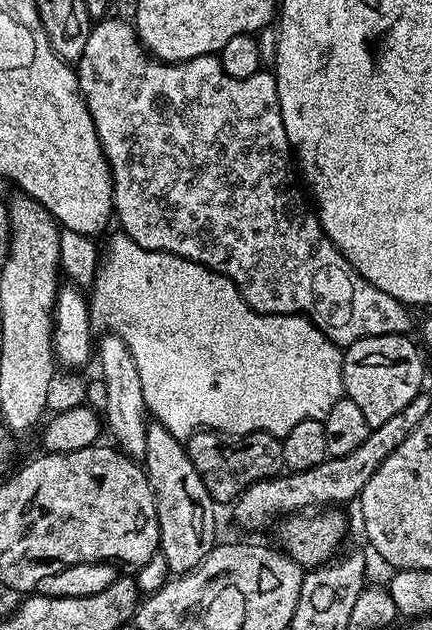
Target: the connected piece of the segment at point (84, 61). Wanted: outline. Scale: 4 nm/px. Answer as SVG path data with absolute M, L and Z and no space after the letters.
M105 17L105 18L99 18L99 19L98 19L98 20L97 20L97 22L95 22L95 23L94 23L94 24L93 24L93 26L91 26L91 28L90 28L90 32L89 32L89 33L88 33L88 41L87 41L87 42L86 42L86 44L84 44L84 53L83 53L83 54L82 54L82 55L81 55L81 57L80 57L80 58L78 58L78 61L77 61L77 64L76 64L76 70L77 70L77 73L78 73L78 84L79 84L79 85L80 85L80 93L81 93L81 94L82 94L82 96L83 96L83 97L84 97L84 101L85 101L85 102L86 102L86 104L87 104L87 105L88 105L88 113L90 113L90 114L91 114L91 115L92 115L92 121L93 121L93 124L94 124L94 125L96 125L96 131L97 131L97 136L98 136L98 137L100 137L100 141L101 141L101 145L102 145L102 148L103 148L103 149L104 149L104 153L105 153L105 157L106 157L106 160L108 160L108 161L109 161L109 165L110 165L110 175L111 175L111 176L112 176L112 177L113 177L113 201L114 201L114 210L115 210L115 214L114 214L114 215L115 215L115 218L116 218L116 219L117 219L117 222L118 222L118 219L119 219L119 221L120 221L120 223L121 223L121 225L122 225L122 227L121 227L121 230L122 230L122 231L123 231L123 234L125 234L125 235L128 235L128 236L130 236L130 237L132 237L132 239L133 239L133 240L134 240L134 241L136 241L136 243L137 243L137 244L138 244L138 245L140 245L140 247L141 247L141 248L144 248L144 249L145 249L145 251L160 251L160 252L170 252L170 253L172 253L172 254L173 254L173 255L174 255L174 256L180 256L180 257L184 257L184 258L185 258L185 259L186 259L186 260L192 260L192 261L196 261L196 263L197 263L197 264L202 264L202 265L204 265L204 266L205 266L205 267L208 267L208 268L211 268L211 269L213 269L213 270L214 270L214 271L216 271L216 272L220 272L220 273L221 273L221 274L222 274L222 275L224 275L224 276L226 276L226 277L228 277L228 278L229 278L229 279L230 279L230 280L232 280L232 282L233 282L233 283L234 283L234 284L235 284L235 285L236 285L236 289L237 289L237 290L238 290L238 291L239 291L239 292L240 292L240 294L241 294L241 295L242 295L242 296L243 296L243 297L244 297L244 301L245 301L245 302L246 302L246 304L248 304L248 306L250 306L250 307L251 307L251 309L252 309L252 310L254 310L254 311L259 311L259 312L260 312L260 314L262 314L262 315L305 315L305 316L306 316L306 318L308 318L308 319L311 319L311 321L312 321L312 322L314 322L314 324L315 324L315 325L316 325L316 329L320 329L320 333L324 333L324 337L328 337L328 338L329 338L329 339L331 339L331 341L333 341L333 343L335 343L335 344L336 344L336 346L337 346L337 347L340 347L340 348L343 348L343 349L345 349L345 348L347 348L347 347L349 347L349 346L350 346L350 344L351 344L351 343L355 343L355 342L356 342L356 341L360 341L360 340L361 340L361 339L363 339L363 338L364 338L364 337L376 337L376 336L377 336L377 335L406 335L406 334L407 334L407 332L409 332L409 330L408 330L408 329L409 329L409 327L410 327L410 326L412 326L412 325L413 325L413 323L414 323L414 319L413 319L413 317L412 317L412 316L410 316L410 311L411 311L411 308L410 308L410 307L409 307L409 306L407 306L407 304L405 304L405 303L401 303L401 302L400 302L400 301L396 301L396 297L388 297L388 293L384 293L384 292L383 292L383 291L381 291L381 290L380 290L380 289L376 289L376 285L372 285L372 284L371 284L371 283L370 283L370 282L369 282L369 281L367 281L367 279L365 279L365 277L364 277L364 276L363 276L363 275L361 275L361 274L360 274L360 273L359 273L359 271L358 271L358 270L356 270L356 268L354 268L354 267L353 267L353 265L352 265L352 264L350 264L350 263L349 263L349 261L347 261L347 259L345 259L345 258L344 258L344 257L343 257L343 256L342 256L342 254L341 254L341 253L339 253L339 251L338 251L338 250L337 250L337 249L336 249L336 245L335 245L335 244L334 244L334 243L333 243L333 241L332 241L332 240L331 240L331 239L330 239L330 238L329 238L329 237L328 237L328 236L327 236L327 235L325 235L325 234L324 234L324 232L323 232L323 231L322 231L322 222L320 222L320 221L319 221L319 220L318 220L318 217L317 217L317 214L315 214L315 212L314 212L314 211L313 211L313 210L312 210L312 207L311 207L311 204L310 204L310 203L309 203L309 202L308 202L308 199L307 199L307 203L308 203L308 204L306 204L306 199L305 199L305 197L304 197L304 196L302 196L302 195L301 195L301 193L300 193L300 192L298 192L298 187L297 187L297 185L296 185L296 184L294 184L294 175L295 175L295 179L296 179L296 167L295 167L295 164L294 164L294 163L293 163L293 162L292 162L292 152L291 152L291 150L290 150L290 142L289 142L289 141L288 141L288 137L287 137L287 136L286 136L286 134L285 134L285 133L284 133L284 121L283 121L283 120L282 120L282 118L281 118L281 117L280 117L280 97L279 97L279 96L278 96L278 86L277 86L277 85L276 85L276 81L275 81L275 80L274 80L274 76L273 76L273 74L271 74L271 72L270 72L270 71L269 71L269 70L266 70L266 69L263 69L263 70L261 70L261 71L257 71L257 72L256 72L256 74L254 74L254 75L253 75L253 76L252 76L252 77L244 77L244 78L243 78L243 79L237 79L237 78L236 78L236 77L228 77L228 73L224 73L224 69L223 69L223 68L222 68L222 63L221 63L221 61L220 61L220 60L219 60L219 59L218 59L218 57L217 57L217 54L213 54L213 55L201 55L201 56L200 56L200 57L196 57L196 58L195 58L195 59L189 59L189 60L188 60L188 61L184 61L184 62L183 62L183 63L164 63L164 62L162 62L162 60L160 60L160 59L155 59L155 58L154 58L154 56L153 56L153 55L151 55L151 54L150 54L150 52L149 52L149 51L147 51L147 50L146 50L146 48L145 48L145 47L143 47L143 46L142 46L142 44L141 44L141 43L139 43L139 42L138 42L138 32L137 32L137 31L135 31L135 30L134 30L134 28L133 28L133 26L131 26L131 24L130 24L130 23L129 23L129 22L127 22L127 20L126 20L126 23L125 23L125 21L124 21L124 20L122 20L122 19L112 19L112 17Z

